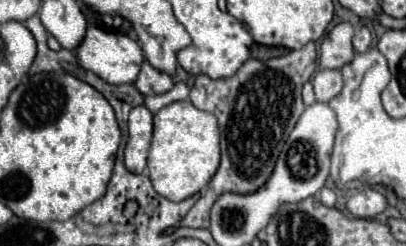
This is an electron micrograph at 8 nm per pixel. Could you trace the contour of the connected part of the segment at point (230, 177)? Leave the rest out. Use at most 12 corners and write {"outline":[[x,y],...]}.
{"outline":[[316,43],[236,75],[198,75],[222,163],[182,227],[208,227],[222,193],[252,193],[306,109]]}

